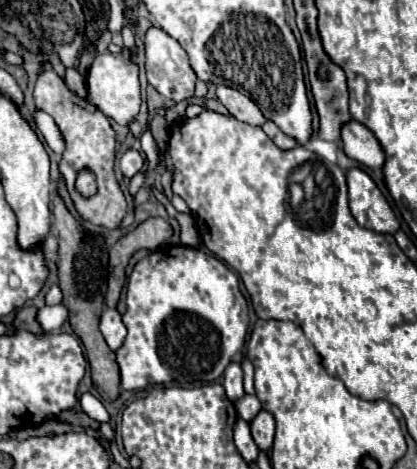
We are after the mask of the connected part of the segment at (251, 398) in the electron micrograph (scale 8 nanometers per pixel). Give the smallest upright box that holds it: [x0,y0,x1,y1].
[235,395,261,423]

